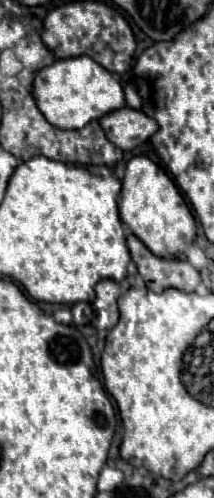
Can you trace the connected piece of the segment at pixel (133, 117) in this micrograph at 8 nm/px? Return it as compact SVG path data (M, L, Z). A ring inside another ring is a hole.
M121 108L105 114L101 118L101 126L107 138L125 152L145 144L159 130L159 124L153 118L133 108Z

